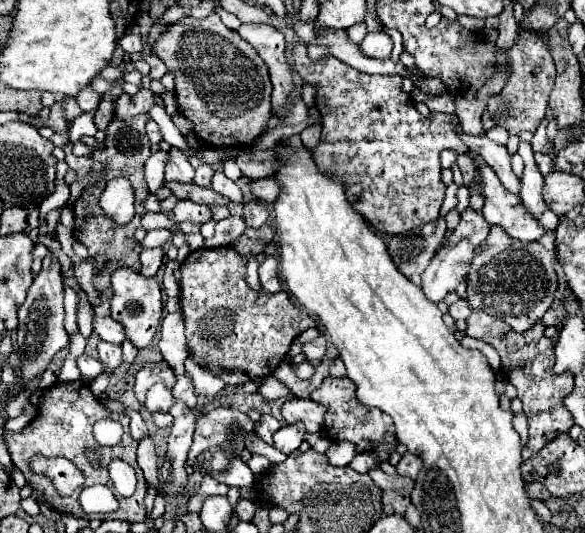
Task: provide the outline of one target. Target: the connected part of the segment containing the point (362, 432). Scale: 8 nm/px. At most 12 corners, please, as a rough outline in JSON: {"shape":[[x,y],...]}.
{"shape":[[327,376],[311,400],[329,440],[357,452],[397,444],[391,416],[367,408],[349,378]]}

